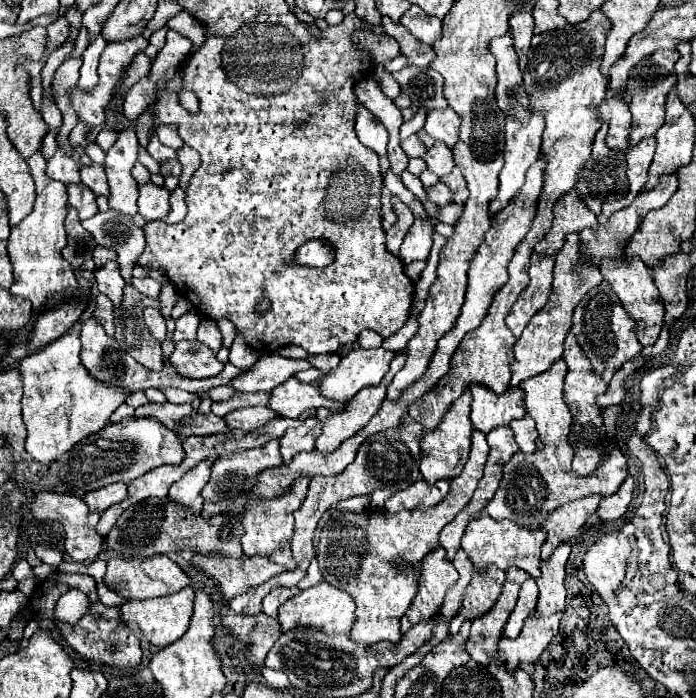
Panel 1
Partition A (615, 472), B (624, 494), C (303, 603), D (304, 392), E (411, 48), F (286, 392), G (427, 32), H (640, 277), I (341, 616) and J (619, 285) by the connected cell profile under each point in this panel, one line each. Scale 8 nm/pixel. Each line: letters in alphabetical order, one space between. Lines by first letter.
A
B
C I
D F
E
G
H J

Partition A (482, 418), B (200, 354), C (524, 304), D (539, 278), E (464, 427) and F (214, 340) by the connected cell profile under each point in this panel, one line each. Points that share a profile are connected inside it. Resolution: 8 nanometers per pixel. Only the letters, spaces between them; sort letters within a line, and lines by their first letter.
A
B
C D
E
F

